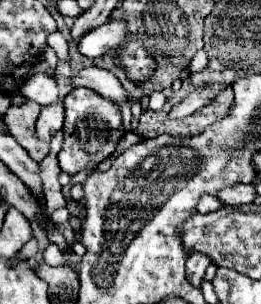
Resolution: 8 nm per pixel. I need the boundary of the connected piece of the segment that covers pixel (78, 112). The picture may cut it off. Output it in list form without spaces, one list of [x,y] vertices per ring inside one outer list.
[[[83,87],[71,89],[69,95],[63,99],[63,103],[65,103],[65,125],[63,125],[65,143],[63,151],[59,153],[59,167],[69,175],[75,175],[83,169],[95,169],[103,159],[107,159],[115,151],[117,141],[125,133],[119,105]]]

